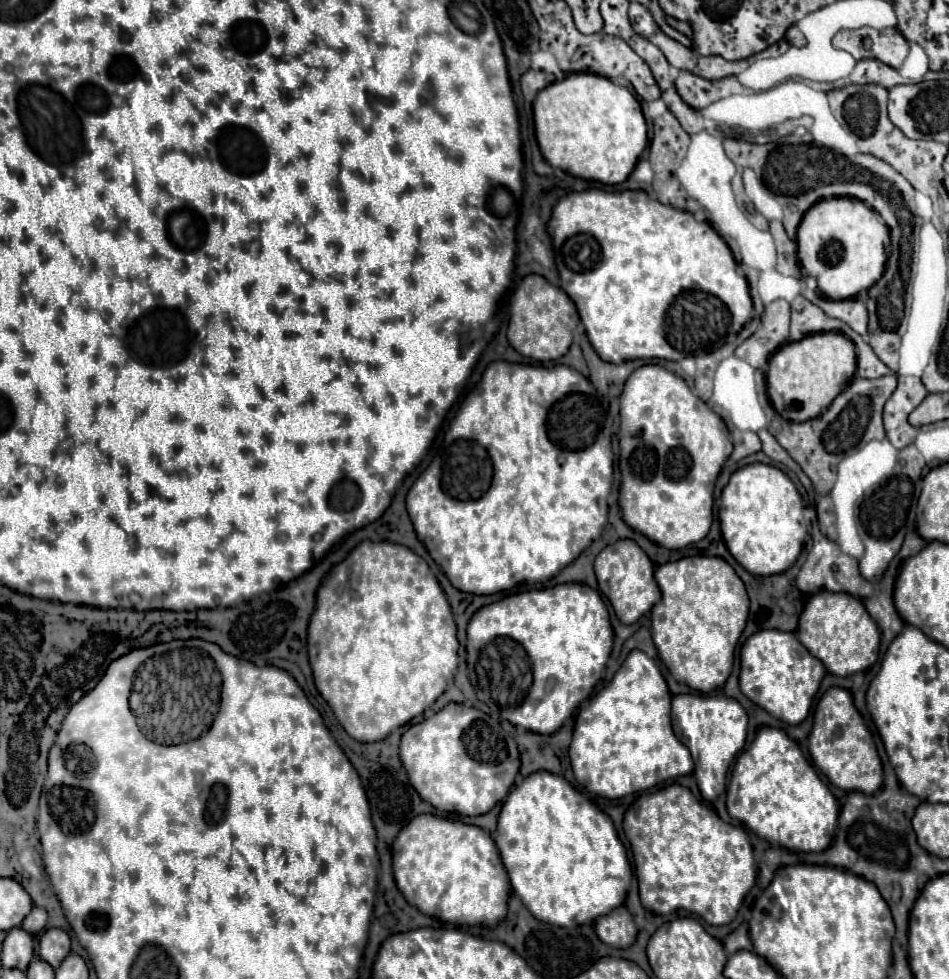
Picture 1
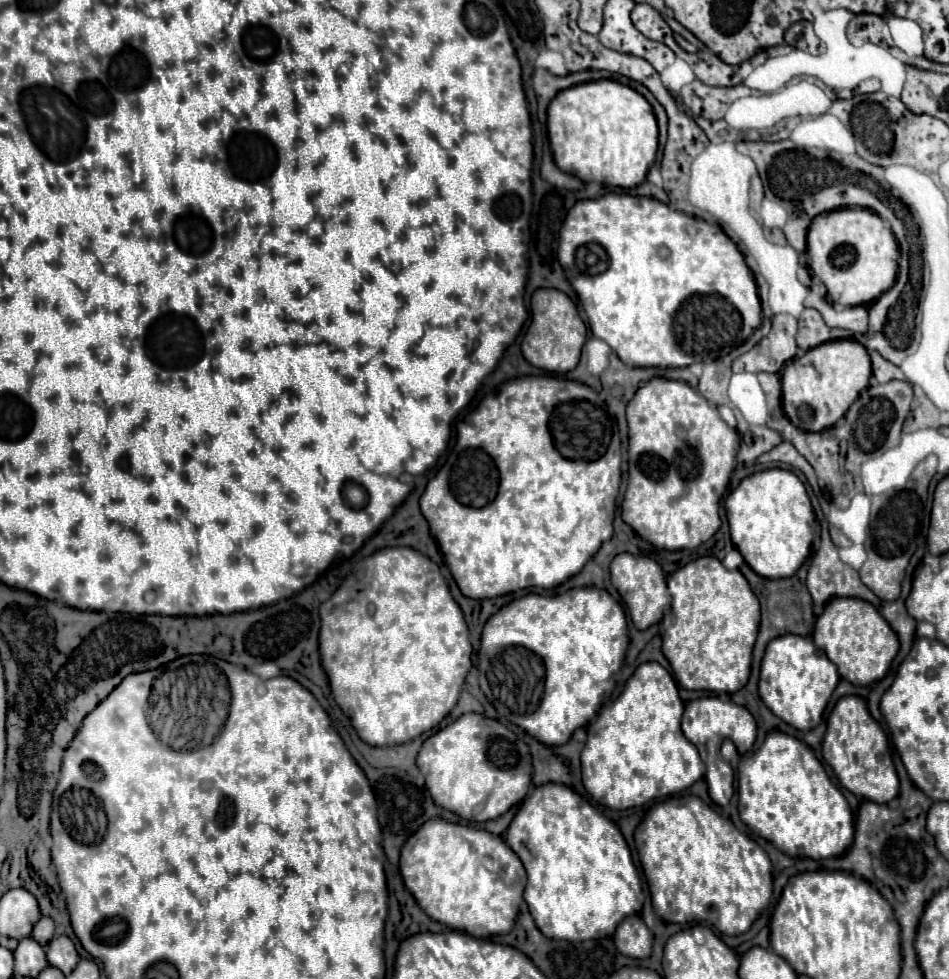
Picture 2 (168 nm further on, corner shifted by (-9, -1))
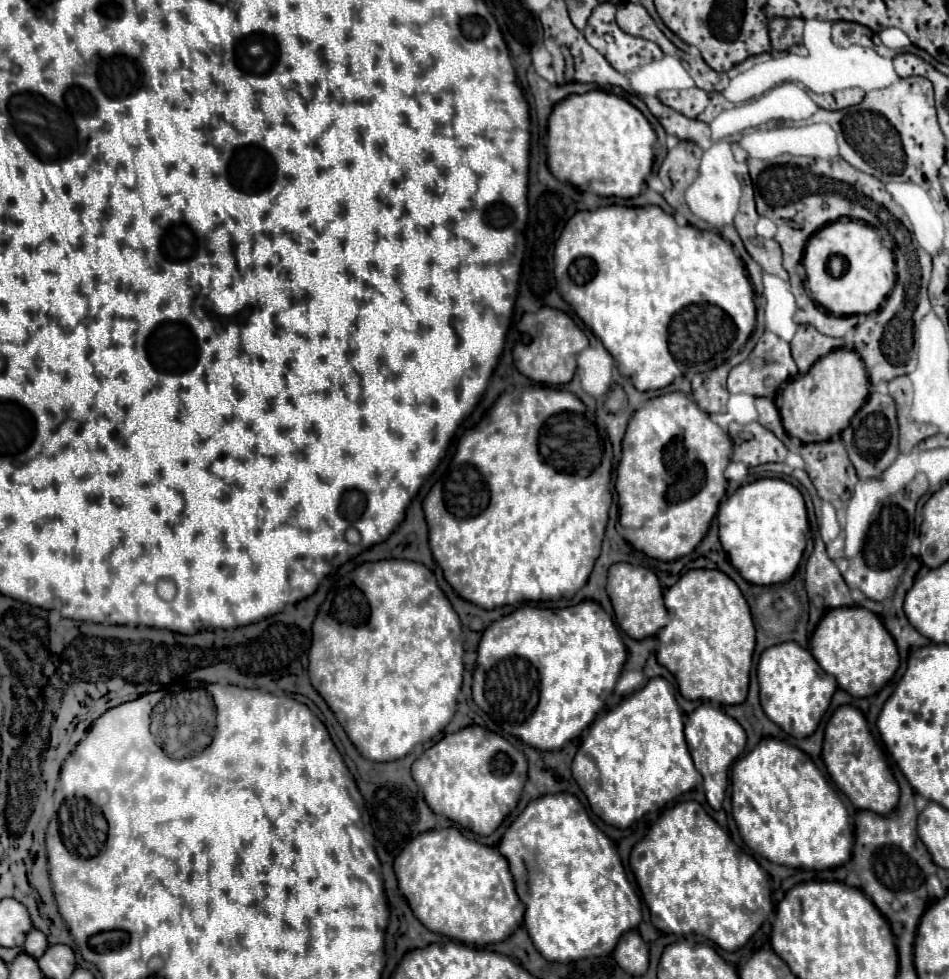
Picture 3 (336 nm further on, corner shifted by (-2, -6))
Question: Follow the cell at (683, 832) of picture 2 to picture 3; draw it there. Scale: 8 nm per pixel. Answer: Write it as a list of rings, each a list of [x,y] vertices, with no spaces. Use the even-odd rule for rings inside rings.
[[[681,801],[663,811],[661,817],[649,827],[647,835],[631,849],[629,865],[651,911],[651,923],[663,933],[695,933],[725,951],[737,951],[773,911],[767,873],[751,855],[743,853],[741,847],[731,841],[729,833],[723,831],[697,801]]]

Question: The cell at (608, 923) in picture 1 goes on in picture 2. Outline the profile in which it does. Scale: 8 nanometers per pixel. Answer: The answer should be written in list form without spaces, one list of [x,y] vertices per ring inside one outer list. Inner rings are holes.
[[[630,916],[618,926],[614,944],[628,958],[648,958],[652,952],[652,934],[640,916]]]

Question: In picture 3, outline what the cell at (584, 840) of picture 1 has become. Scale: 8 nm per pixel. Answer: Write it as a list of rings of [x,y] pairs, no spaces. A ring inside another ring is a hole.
[[[569,793],[541,795],[511,823],[499,843],[501,855],[509,861],[517,893],[525,903],[525,927],[537,951],[547,961],[575,961],[583,957],[609,955],[617,939],[641,923],[639,897],[627,881],[615,843],[589,819],[581,801]]]

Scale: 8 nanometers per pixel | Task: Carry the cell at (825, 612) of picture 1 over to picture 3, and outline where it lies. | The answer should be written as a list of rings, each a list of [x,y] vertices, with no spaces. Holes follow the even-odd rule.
[[[839,607],[827,611],[811,637],[811,655],[823,671],[833,675],[839,687],[853,697],[875,695],[899,667],[893,637],[883,627],[881,617],[863,607]]]

